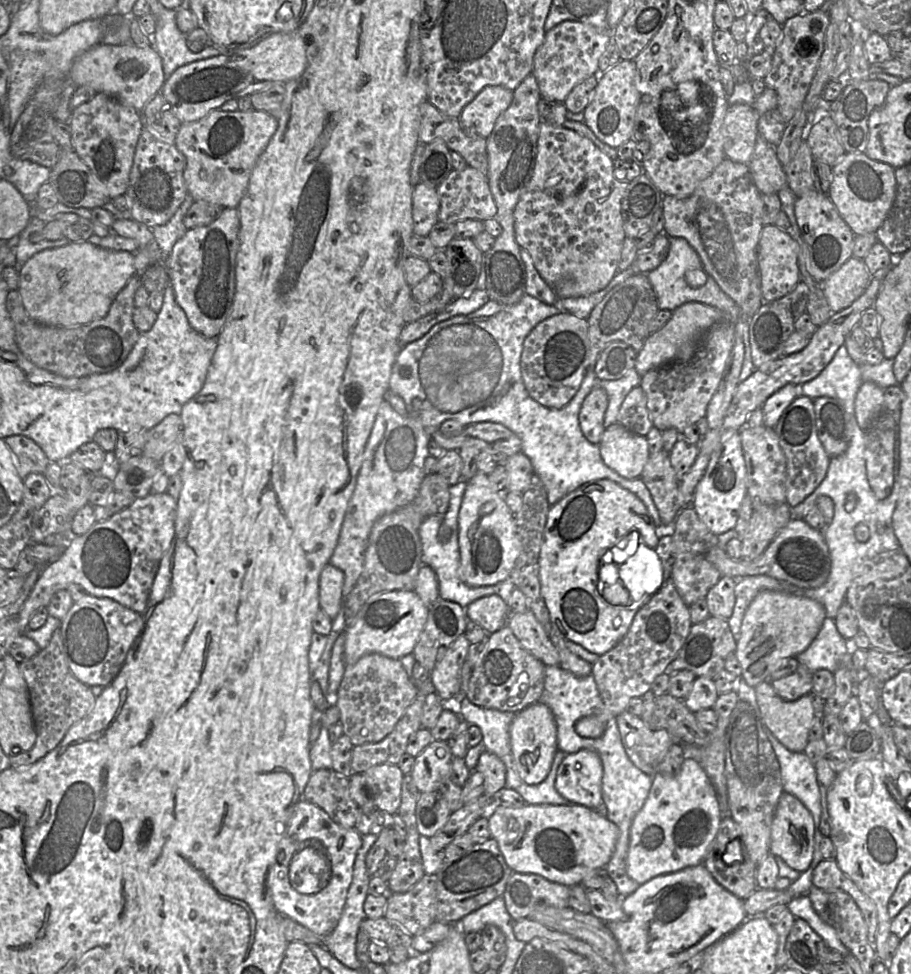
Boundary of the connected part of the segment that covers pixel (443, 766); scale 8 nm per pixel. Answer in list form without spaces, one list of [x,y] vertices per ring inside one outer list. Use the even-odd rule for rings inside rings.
[[[432,740],[415,757],[410,774],[420,793],[438,791],[442,782],[450,777],[453,757],[447,741],[442,740]]]

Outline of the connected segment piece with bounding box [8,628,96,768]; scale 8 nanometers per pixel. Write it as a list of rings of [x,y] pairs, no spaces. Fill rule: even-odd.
[[[59,628],[52,634],[48,646],[40,649],[33,658],[19,663],[19,669],[30,695],[36,742],[30,750],[8,757],[10,767],[13,768],[28,767],[54,750],[69,728],[92,711],[96,700],[90,687],[80,682],[71,673],[66,662]]]

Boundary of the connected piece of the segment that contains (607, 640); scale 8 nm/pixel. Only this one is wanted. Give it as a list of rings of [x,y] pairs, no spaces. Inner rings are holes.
[[[598,479],[584,484],[550,507],[540,550],[539,580],[541,595],[549,610],[551,624],[566,640],[579,644],[598,656],[607,653],[622,640],[638,610],[651,597],[643,597],[640,601],[631,602],[628,606],[609,604],[598,589],[598,569],[601,557],[632,531],[640,534],[640,542],[655,549],[666,528],[670,527],[655,526],[639,497],[609,479]]]

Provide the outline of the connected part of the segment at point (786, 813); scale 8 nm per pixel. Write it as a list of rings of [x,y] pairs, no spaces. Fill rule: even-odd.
[[[783,792],[779,798],[771,826],[769,854],[780,857],[792,869],[806,871],[814,853],[814,821],[810,811],[795,796]]]

